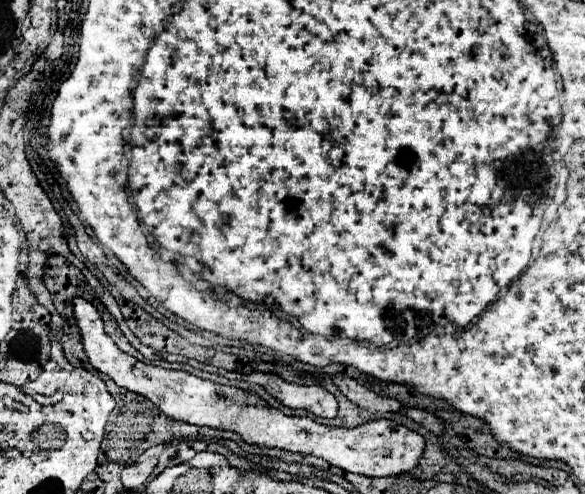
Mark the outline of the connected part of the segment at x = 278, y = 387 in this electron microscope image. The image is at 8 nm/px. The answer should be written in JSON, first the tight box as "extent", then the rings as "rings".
{"extent":[238,374,338,418],"rings":[[[248,374],[248,376],[238,376],[240,380],[248,380],[254,384],[260,384],[266,388],[270,396],[274,396],[278,402],[282,402],[288,408],[300,408],[306,410],[314,416],[320,418],[336,418],[338,412],[338,402],[334,396],[324,390],[322,386],[300,386],[300,384],[288,384],[276,374]]]}

